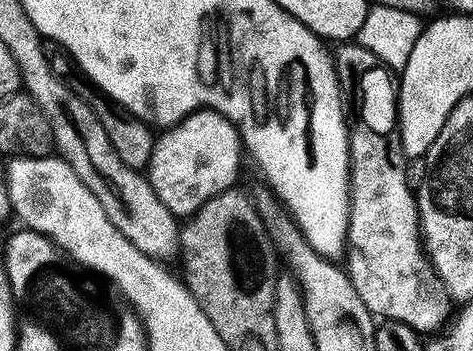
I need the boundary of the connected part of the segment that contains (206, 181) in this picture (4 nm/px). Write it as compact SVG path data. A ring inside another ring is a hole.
M196 110L187 114L181 122L169 126L164 134L152 143L152 155L146 167L146 177L154 188L158 200L170 208L177 219L184 220L198 212L206 200L218 196L224 190L231 190L237 185L236 177L240 174L240 154L242 158L242 143L235 122L222 116L217 110Z

